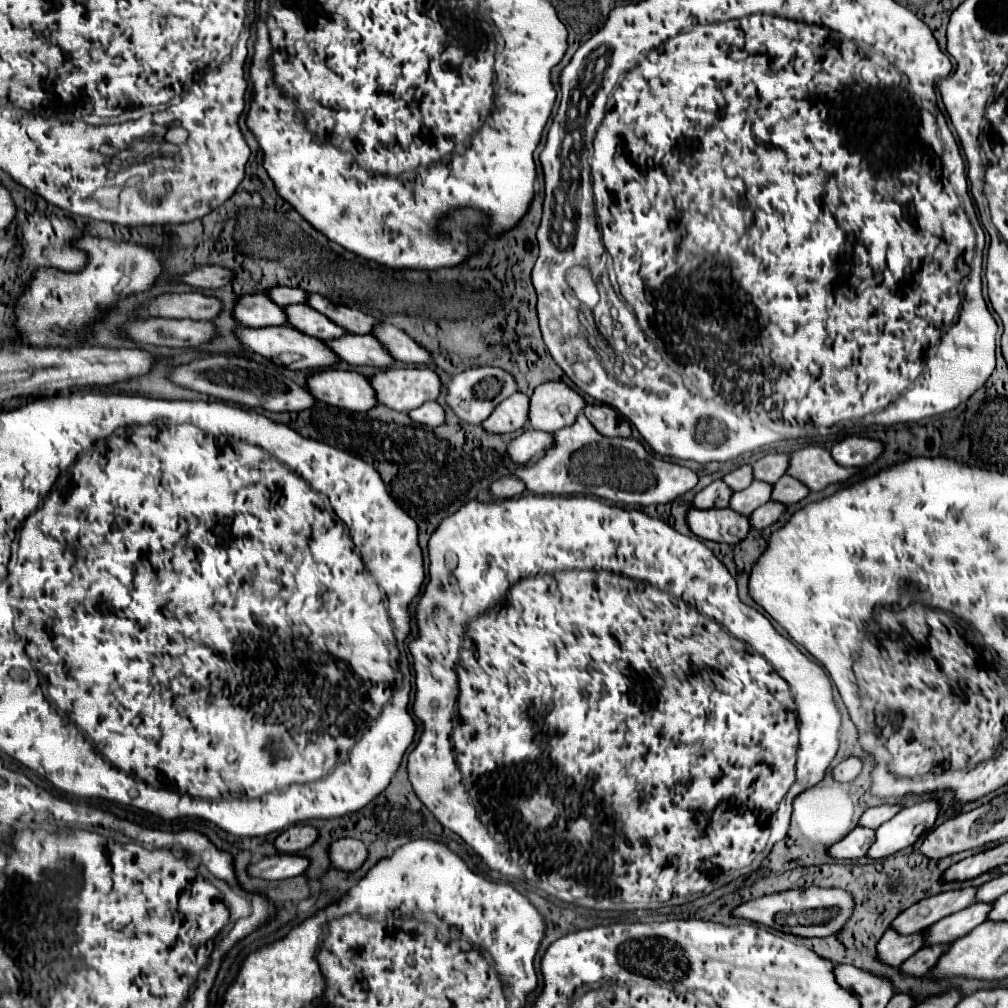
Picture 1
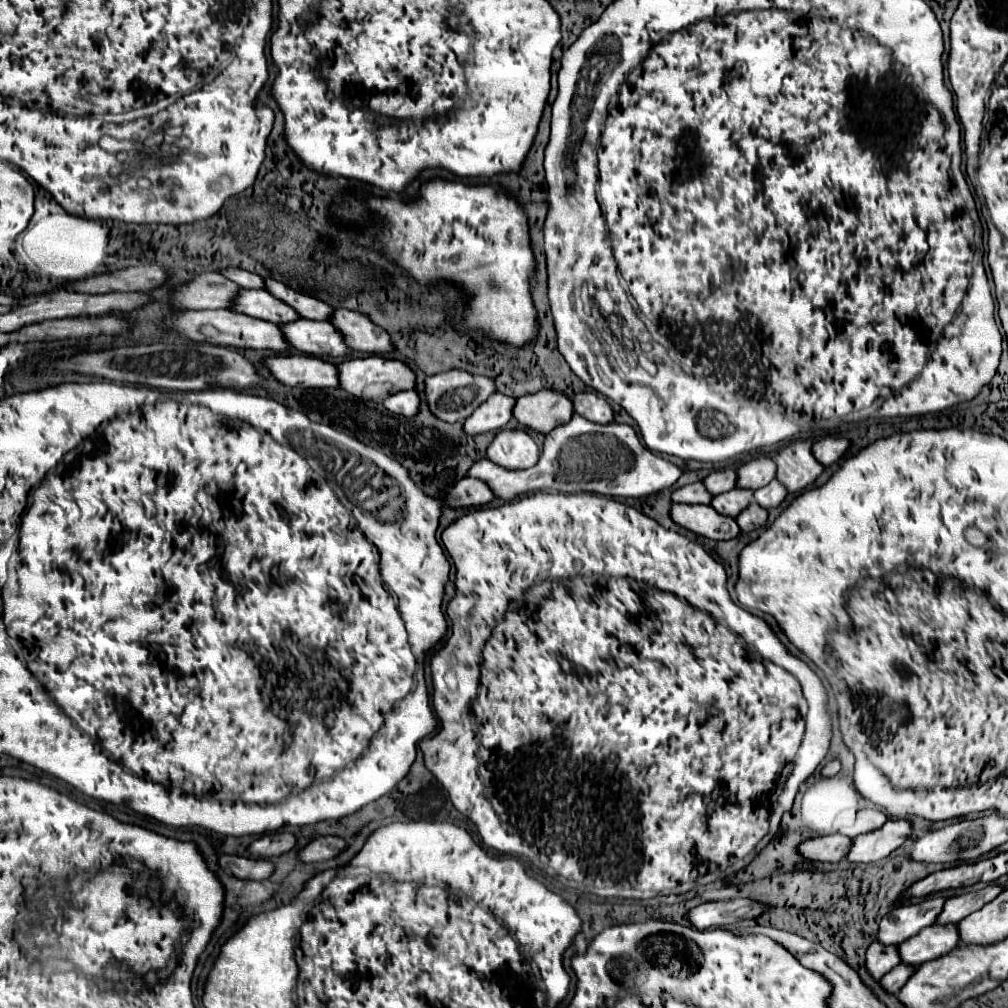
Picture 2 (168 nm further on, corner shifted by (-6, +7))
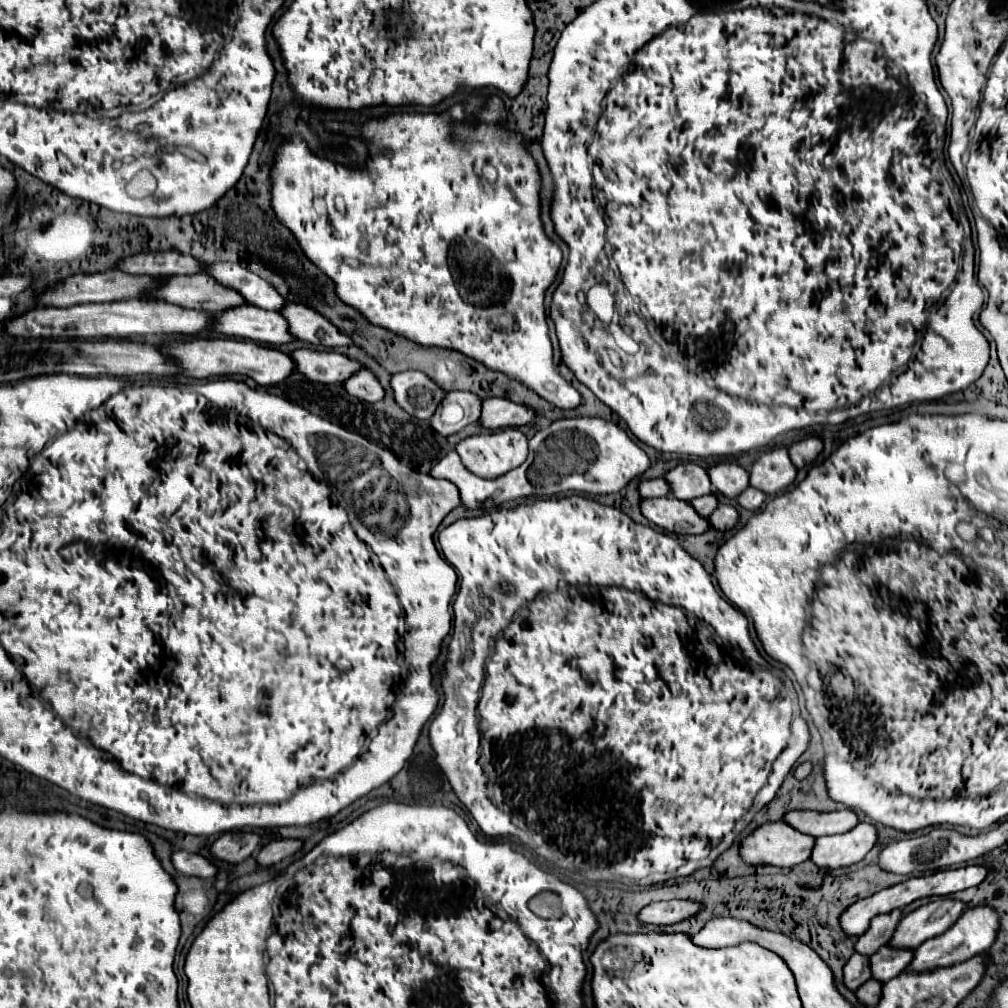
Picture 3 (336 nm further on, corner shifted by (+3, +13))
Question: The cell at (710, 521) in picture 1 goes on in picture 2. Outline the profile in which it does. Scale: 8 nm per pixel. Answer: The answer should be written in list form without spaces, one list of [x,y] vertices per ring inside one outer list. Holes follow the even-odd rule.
[[[675,503],[669,511],[671,519],[689,529],[695,535],[713,539],[713,541],[727,541],[739,535],[739,527],[733,517],[725,517],[715,513],[711,505],[681,505]]]

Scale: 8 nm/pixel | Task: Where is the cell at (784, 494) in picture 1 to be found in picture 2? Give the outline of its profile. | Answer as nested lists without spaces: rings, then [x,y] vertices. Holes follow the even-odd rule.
[[[773,479],[769,485],[765,485],[765,487],[761,487],[761,489],[757,489],[757,491],[753,493],[755,501],[757,501],[763,509],[779,507],[781,501],[785,499],[785,495],[787,495],[785,487],[783,487],[779,481],[775,481],[775,479]]]

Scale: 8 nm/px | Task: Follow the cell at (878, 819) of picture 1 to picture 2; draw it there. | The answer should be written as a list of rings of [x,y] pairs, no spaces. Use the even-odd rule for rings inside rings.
[[[861,809],[857,813],[855,823],[851,827],[847,827],[847,829],[841,829],[841,833],[853,839],[853,837],[857,837],[861,833],[869,833],[873,829],[879,829],[885,821],[887,821],[887,815],[881,813],[879,809]]]

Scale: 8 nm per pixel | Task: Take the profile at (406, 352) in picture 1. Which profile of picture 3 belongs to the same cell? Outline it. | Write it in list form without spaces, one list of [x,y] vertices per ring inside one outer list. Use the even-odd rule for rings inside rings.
[[[292,301],[282,311],[282,315],[288,319],[294,335],[300,341],[308,341],[312,345],[322,345],[322,347],[340,347],[354,343],[350,335],[340,331],[328,317],[324,317],[306,303]]]

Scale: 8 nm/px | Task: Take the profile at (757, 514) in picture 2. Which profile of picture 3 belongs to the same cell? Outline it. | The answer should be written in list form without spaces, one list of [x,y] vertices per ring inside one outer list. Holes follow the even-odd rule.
[[[720,505],[710,517],[708,517],[708,521],[710,521],[710,525],[714,527],[714,529],[718,529],[718,531],[728,531],[728,529],[732,529],[736,523],[738,523],[738,511],[732,507],[732,505]]]

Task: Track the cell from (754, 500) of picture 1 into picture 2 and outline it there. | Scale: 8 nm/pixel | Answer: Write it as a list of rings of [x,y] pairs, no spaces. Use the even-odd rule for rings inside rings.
[[[731,489],[725,491],[721,495],[715,495],[711,505],[717,513],[721,515],[729,515],[729,517],[737,517],[743,509],[747,509],[749,501],[753,497],[753,491],[745,491],[745,489]]]

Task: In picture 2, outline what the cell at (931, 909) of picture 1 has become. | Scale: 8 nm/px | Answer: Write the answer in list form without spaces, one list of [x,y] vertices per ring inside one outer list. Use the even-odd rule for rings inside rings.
[[[931,897],[919,903],[901,905],[901,907],[891,909],[879,923],[877,941],[885,945],[899,945],[907,941],[909,937],[913,937],[913,933],[919,933],[923,927],[933,925],[933,921],[943,909],[943,903],[945,899]]]

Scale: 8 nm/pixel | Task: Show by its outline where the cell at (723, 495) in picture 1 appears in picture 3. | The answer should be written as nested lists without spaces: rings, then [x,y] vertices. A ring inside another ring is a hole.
[[[648,479],[640,483],[640,495],[642,497],[670,497],[672,487],[666,479]]]

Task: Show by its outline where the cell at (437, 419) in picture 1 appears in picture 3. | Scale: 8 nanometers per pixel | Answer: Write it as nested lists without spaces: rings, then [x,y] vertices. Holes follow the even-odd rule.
[[[362,369],[358,371],[352,379],[348,379],[344,383],[344,389],[352,395],[352,397],[358,397],[360,401],[368,401],[368,403],[378,403],[384,399],[386,391],[384,387],[380,385],[378,377],[368,371],[368,369]]]

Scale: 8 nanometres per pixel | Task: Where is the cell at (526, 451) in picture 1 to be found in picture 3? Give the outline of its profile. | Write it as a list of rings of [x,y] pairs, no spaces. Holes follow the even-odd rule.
[[[498,429],[468,437],[456,445],[464,465],[480,477],[498,477],[522,465],[528,457],[528,439],[520,429]]]

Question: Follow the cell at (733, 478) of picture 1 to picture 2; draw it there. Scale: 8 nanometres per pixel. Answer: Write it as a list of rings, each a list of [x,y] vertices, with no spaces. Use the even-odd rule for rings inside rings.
[[[721,469],[721,471],[713,471],[703,479],[705,489],[709,489],[711,495],[719,495],[725,491],[731,491],[735,485],[735,471],[733,469]]]

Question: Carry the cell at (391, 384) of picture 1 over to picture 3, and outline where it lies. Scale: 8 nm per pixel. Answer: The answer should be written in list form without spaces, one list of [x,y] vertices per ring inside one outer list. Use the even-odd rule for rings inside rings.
[[[296,349],[292,351],[292,359],[296,361],[296,369],[300,373],[304,373],[308,379],[318,383],[340,385],[360,369],[366,369],[364,363],[360,363],[358,359],[334,351]]]

